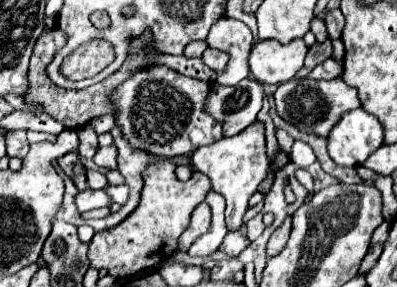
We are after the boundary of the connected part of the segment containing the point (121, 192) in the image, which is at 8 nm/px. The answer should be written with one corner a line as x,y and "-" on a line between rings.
107,185
107,187
105,187
105,193
107,193
115,203
123,205
123,203
127,201
127,193
129,193
129,189
127,189
125,185

